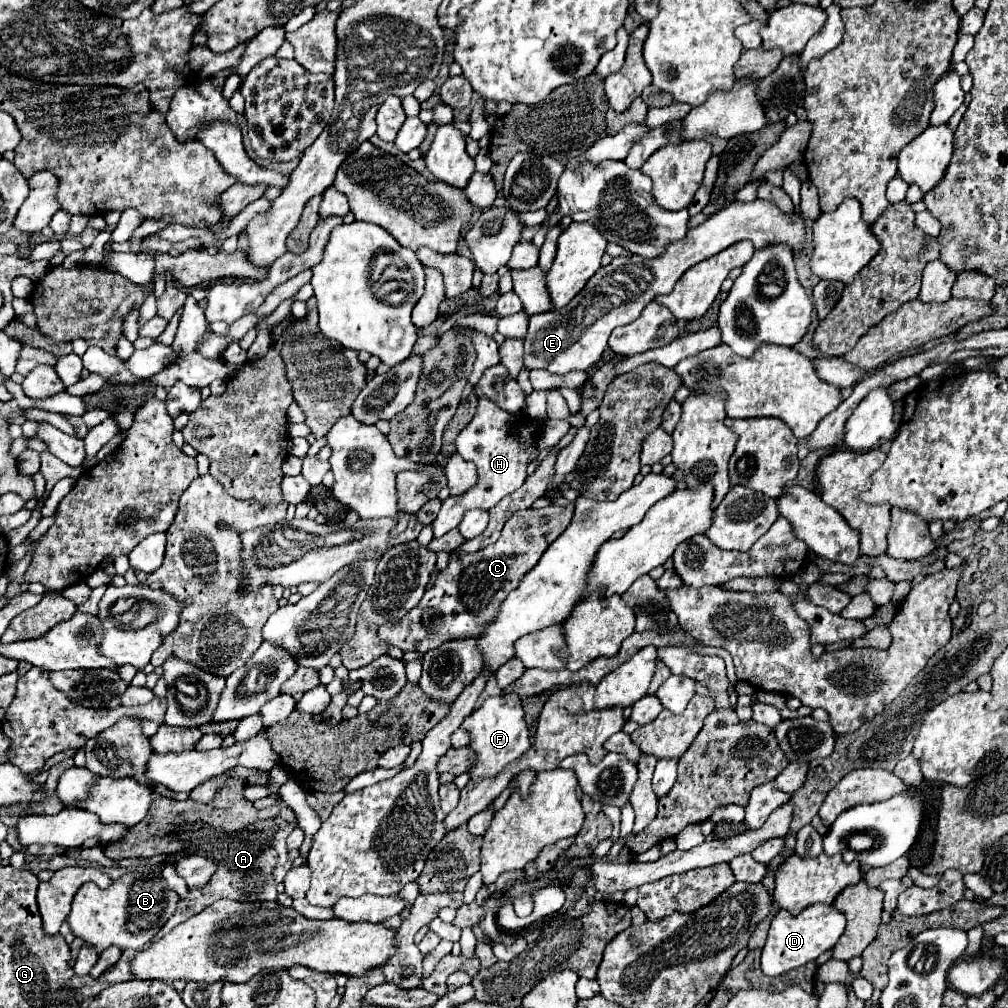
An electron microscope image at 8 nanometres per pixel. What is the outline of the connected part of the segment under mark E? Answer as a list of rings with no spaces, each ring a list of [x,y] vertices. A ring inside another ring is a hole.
[[[766,200],[734,202],[704,224],[692,228],[682,240],[670,242],[664,252],[652,260],[642,256],[614,258],[610,266],[602,266],[564,308],[530,316],[528,334],[524,338],[524,366],[544,368],[552,374],[568,374],[572,370],[588,370],[596,364],[608,344],[614,328],[634,322],[642,310],[658,296],[672,292],[678,278],[694,264],[722,252],[740,240],[752,240],[756,250],[770,244],[786,244],[792,252],[806,246],[806,222],[798,212],[782,212],[776,204]]]

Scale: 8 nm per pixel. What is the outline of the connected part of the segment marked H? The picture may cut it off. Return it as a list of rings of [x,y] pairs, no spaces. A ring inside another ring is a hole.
[[[474,386],[474,394],[478,398],[478,410],[472,418],[472,422],[458,434],[456,438],[456,452],[462,458],[472,460],[478,466],[478,482],[462,496],[448,496],[442,502],[442,508],[438,512],[438,518],[432,522],[434,538],[444,536],[452,528],[456,528],[462,522],[462,516],[472,510],[488,510],[496,506],[504,496],[518,490],[524,480],[528,478],[528,462],[534,460],[538,452],[538,444],[532,442],[528,446],[520,446],[520,428],[528,422],[522,418],[522,412],[506,412],[496,402],[486,398],[478,386]]]

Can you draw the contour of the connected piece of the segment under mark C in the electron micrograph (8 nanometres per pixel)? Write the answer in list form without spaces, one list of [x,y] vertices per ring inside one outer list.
[[[548,506],[540,510],[516,512],[506,524],[498,542],[482,548],[474,554],[456,554],[452,552],[450,564],[444,572],[438,574],[438,580],[432,588],[424,592],[420,604],[410,610],[402,620],[384,624],[378,630],[378,638],[400,650],[416,650],[426,654],[450,640],[460,638],[478,638],[478,632],[486,628],[498,604],[518,586],[520,576],[536,566],[542,552],[566,530],[574,516],[572,506]]]

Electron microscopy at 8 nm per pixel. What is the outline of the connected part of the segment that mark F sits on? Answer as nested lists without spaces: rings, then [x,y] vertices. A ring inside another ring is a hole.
[[[514,692],[486,698],[484,704],[464,720],[462,726],[468,728],[468,732],[472,734],[470,748],[476,752],[476,762],[468,770],[472,778],[496,776],[498,772],[502,772],[504,766],[508,766],[512,760],[520,758],[530,748],[530,734],[528,734],[528,728],[524,722],[522,700]]]

